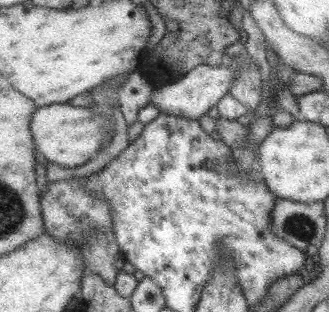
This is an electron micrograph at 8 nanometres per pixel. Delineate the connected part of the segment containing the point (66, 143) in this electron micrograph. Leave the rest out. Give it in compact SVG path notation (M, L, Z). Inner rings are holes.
M68 103L35 107L29 118L29 131L34 149L46 160L66 168L80 166L92 158L100 150L102 143L111 140L113 126L112 117L92 114L88 108Z

